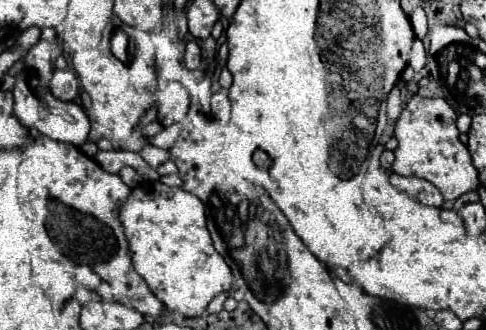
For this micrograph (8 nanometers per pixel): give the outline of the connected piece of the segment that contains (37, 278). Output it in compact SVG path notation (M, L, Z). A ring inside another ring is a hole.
M42 262L34 266L32 282L44 292L48 292L48 298L52 300L54 308L58 308L64 300L72 298L76 290L72 276L62 268L60 262Z

